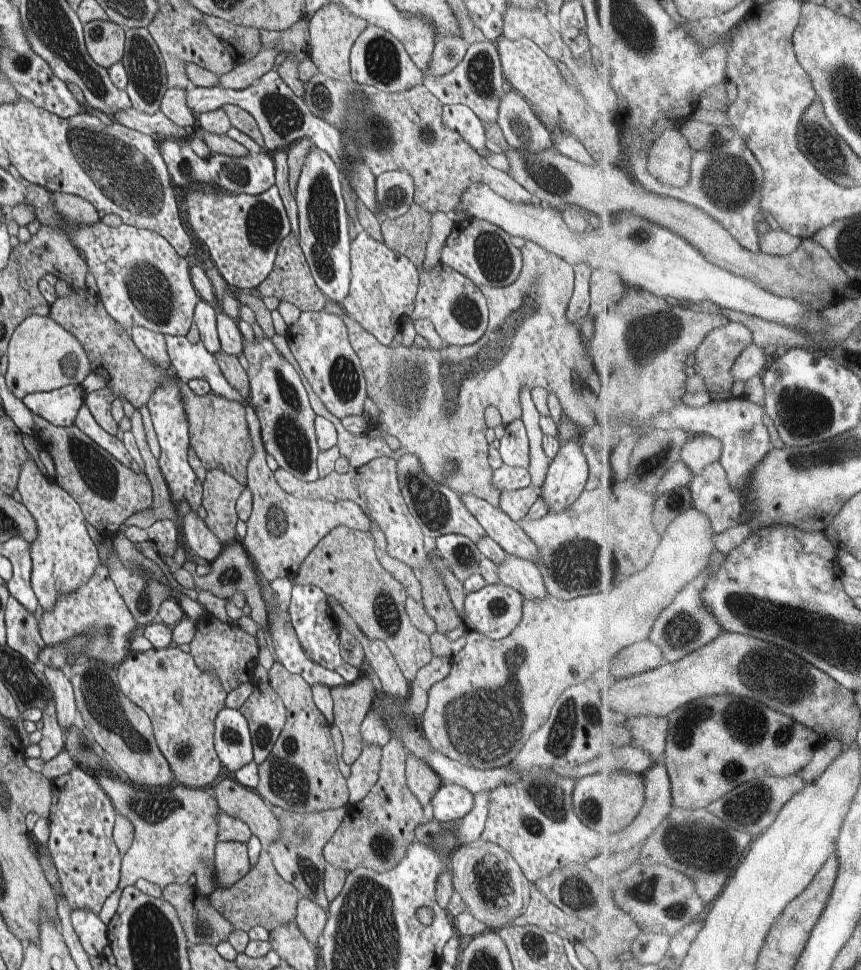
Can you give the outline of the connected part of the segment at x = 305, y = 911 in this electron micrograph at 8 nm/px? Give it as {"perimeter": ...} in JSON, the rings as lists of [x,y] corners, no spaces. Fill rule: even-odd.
{"perimeter":[[[300,897],[295,923],[316,952],[320,949],[321,934],[326,921],[327,913],[323,908],[315,902]]]}

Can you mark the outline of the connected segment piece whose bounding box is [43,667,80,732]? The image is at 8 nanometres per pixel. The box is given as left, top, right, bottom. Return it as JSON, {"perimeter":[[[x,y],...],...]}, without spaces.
{"perimeter":[[[46,667],[43,670],[49,682],[49,694],[52,694],[55,700],[57,721],[63,732],[67,731],[80,722],[79,710],[75,703],[73,684],[60,669]]]}

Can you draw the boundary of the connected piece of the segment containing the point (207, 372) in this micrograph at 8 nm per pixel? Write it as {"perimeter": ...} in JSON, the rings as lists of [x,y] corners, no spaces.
{"perimeter":[[[166,335],[165,342],[171,364],[178,378],[186,383],[192,379],[206,381],[212,392],[219,397],[250,405],[222,374],[215,356],[202,342],[192,343],[186,337]]]}

